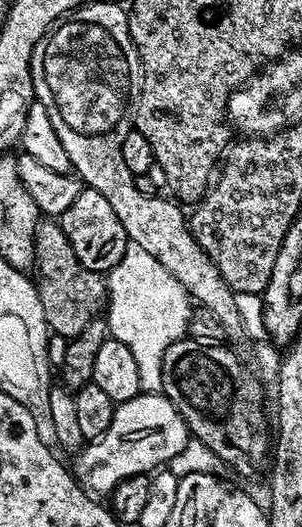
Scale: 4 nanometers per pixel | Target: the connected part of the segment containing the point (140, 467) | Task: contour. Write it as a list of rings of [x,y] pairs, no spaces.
[[[142,392],[136,398],[117,405],[112,414],[112,426],[99,440],[89,441],[77,453],[72,471],[79,484],[91,494],[109,494],[129,476],[153,473],[169,465],[176,454],[185,450],[191,439],[190,429],[172,402],[157,392]]]

